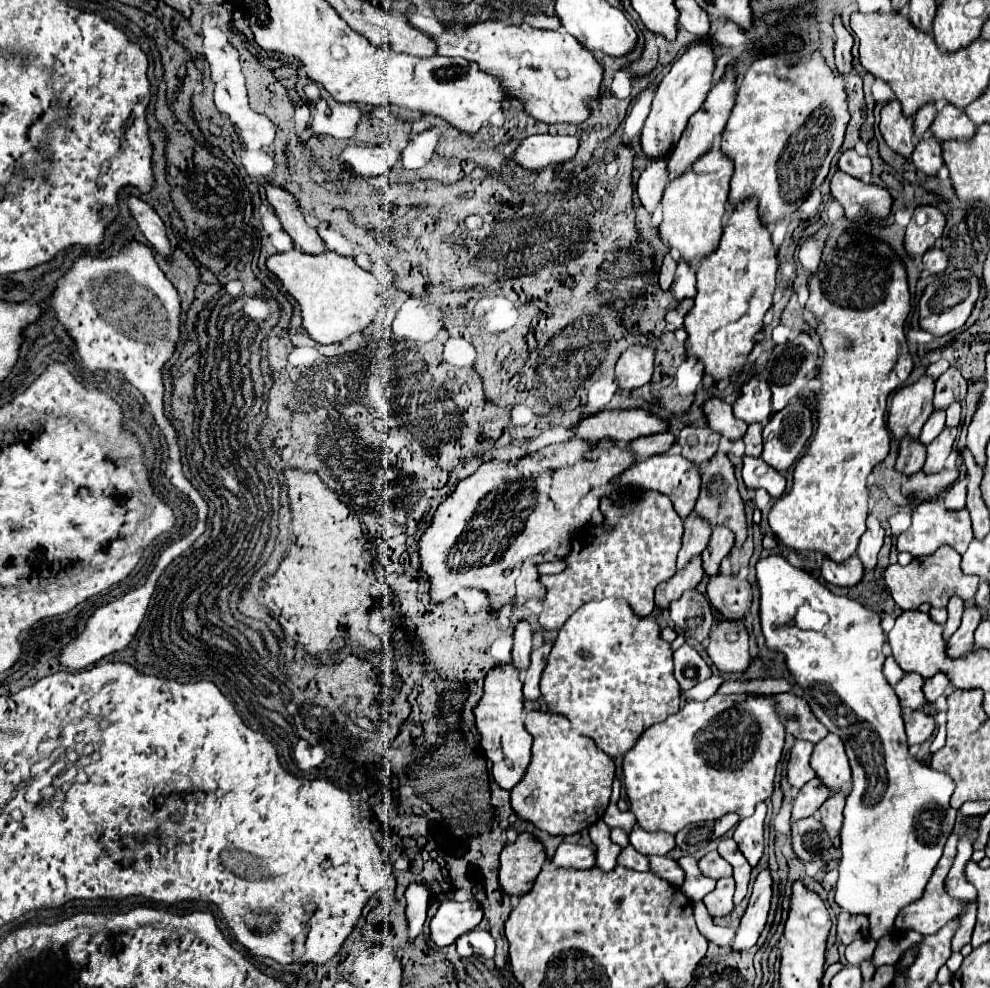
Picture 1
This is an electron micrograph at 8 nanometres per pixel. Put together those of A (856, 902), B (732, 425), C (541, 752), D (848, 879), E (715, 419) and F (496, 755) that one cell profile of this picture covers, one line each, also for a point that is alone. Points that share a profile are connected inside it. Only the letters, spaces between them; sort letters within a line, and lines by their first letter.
A D
B E
C
F

